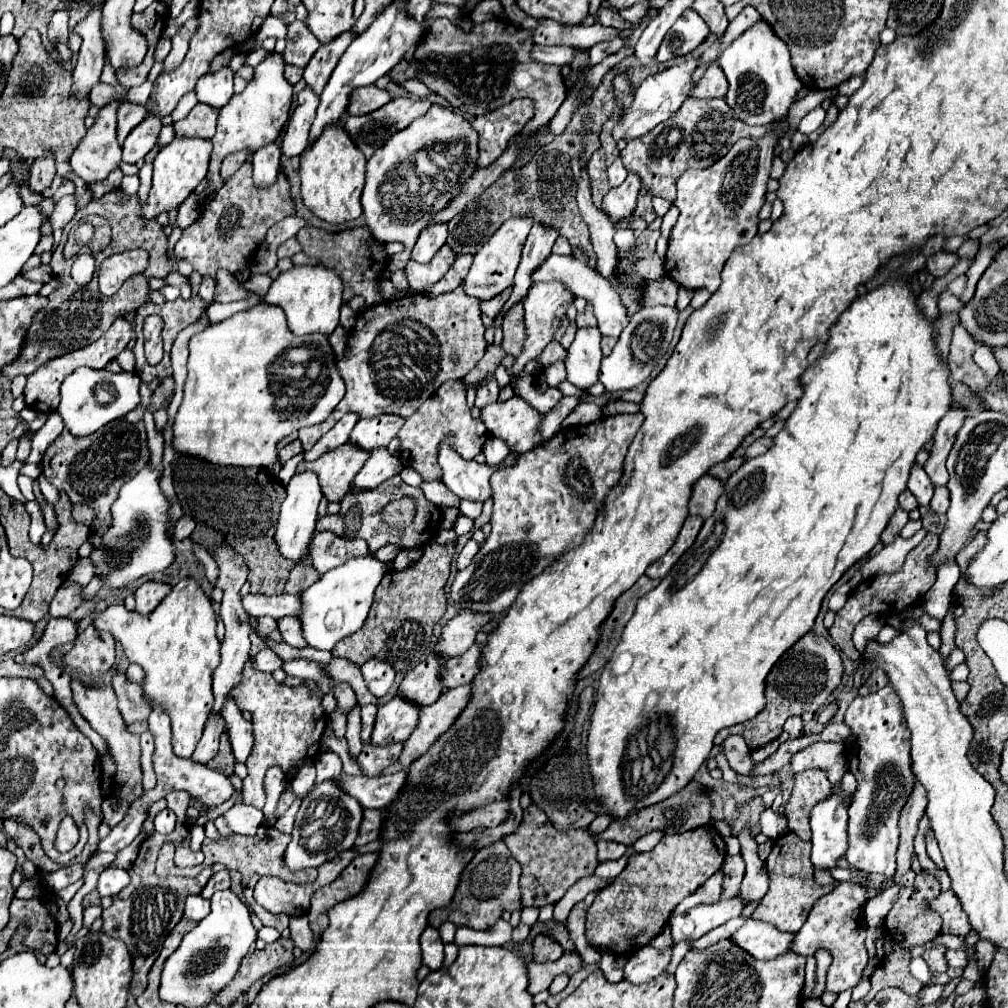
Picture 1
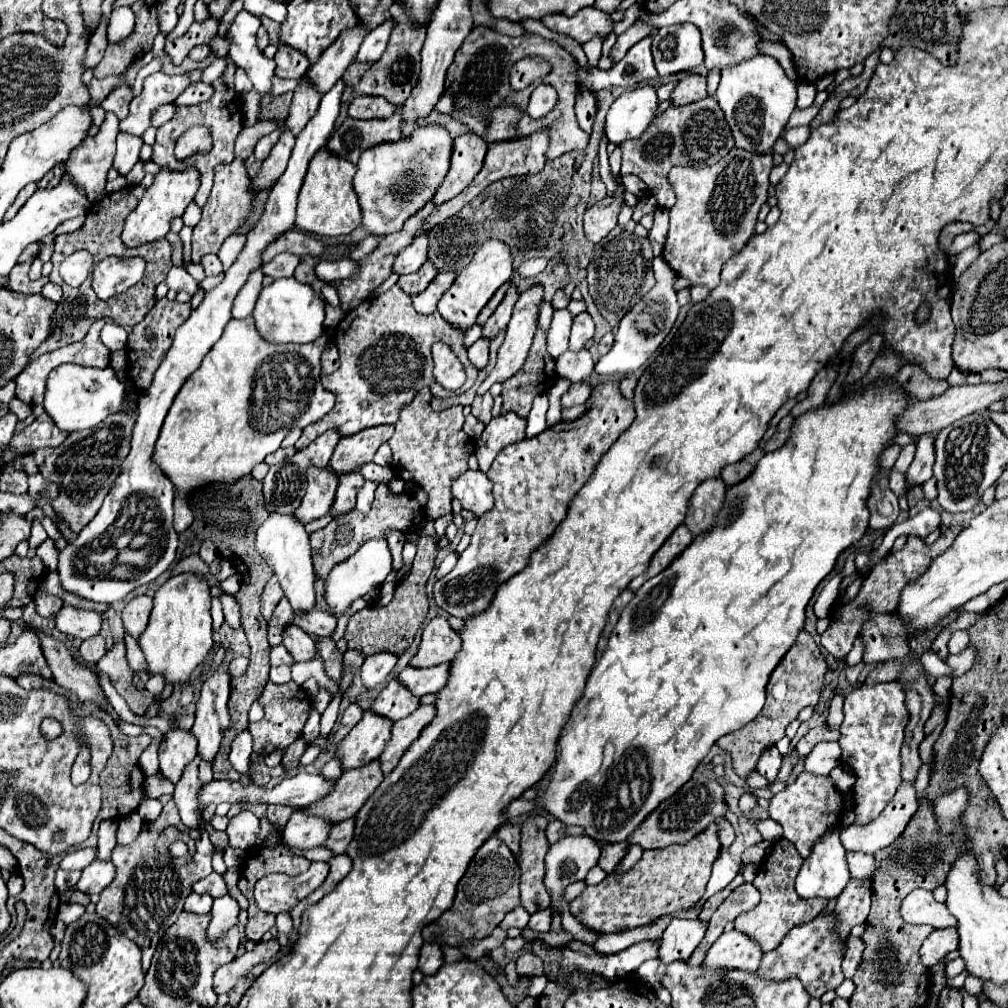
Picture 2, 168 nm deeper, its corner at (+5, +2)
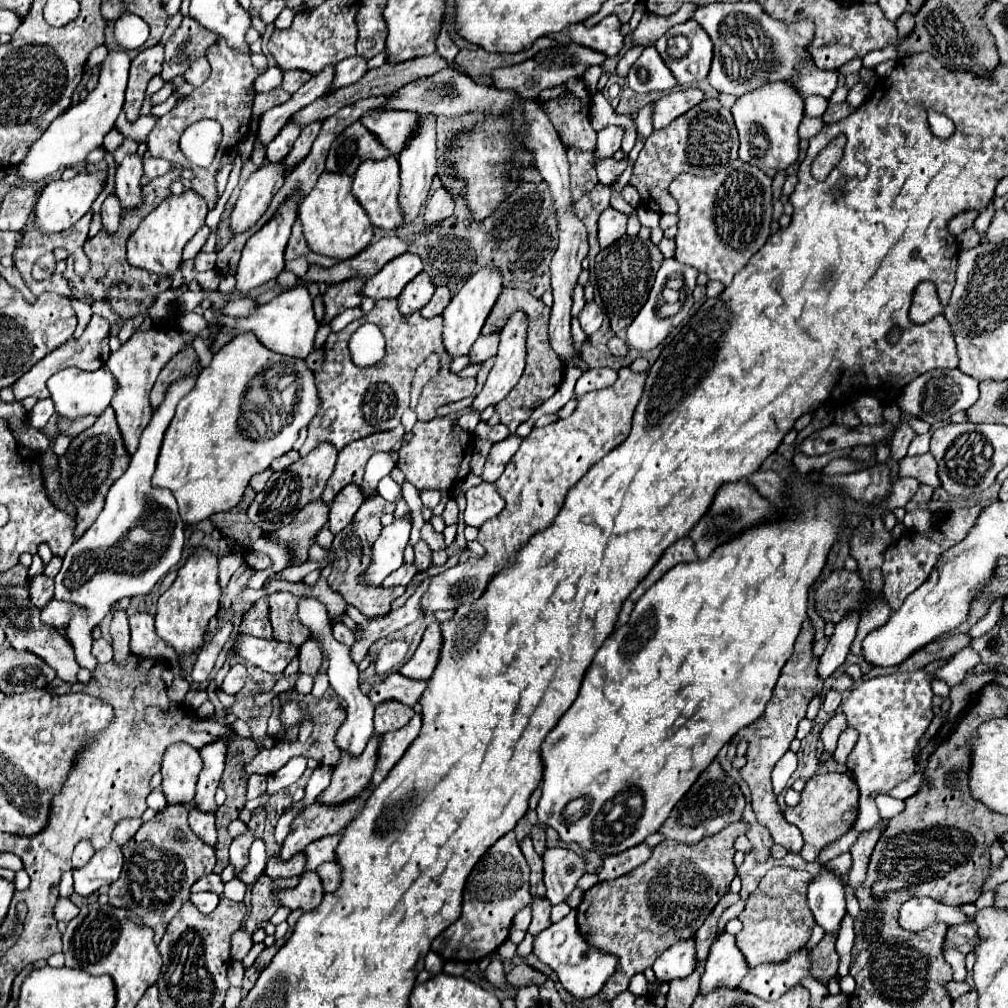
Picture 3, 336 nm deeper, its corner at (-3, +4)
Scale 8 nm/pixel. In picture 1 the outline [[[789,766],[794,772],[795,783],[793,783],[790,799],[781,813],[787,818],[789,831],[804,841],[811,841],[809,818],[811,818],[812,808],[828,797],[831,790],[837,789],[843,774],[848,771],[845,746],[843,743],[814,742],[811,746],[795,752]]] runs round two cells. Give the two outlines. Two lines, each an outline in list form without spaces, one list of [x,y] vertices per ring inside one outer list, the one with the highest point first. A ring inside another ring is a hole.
[[[817,741],[795,752],[789,766],[795,774],[820,769],[828,775],[831,789],[837,789],[843,774],[848,771],[847,754],[843,743]]]
[[[820,769],[806,770],[795,774],[793,778],[792,794],[781,813],[787,818],[789,831],[804,841],[811,841],[811,810],[829,796],[831,785],[828,775]]]

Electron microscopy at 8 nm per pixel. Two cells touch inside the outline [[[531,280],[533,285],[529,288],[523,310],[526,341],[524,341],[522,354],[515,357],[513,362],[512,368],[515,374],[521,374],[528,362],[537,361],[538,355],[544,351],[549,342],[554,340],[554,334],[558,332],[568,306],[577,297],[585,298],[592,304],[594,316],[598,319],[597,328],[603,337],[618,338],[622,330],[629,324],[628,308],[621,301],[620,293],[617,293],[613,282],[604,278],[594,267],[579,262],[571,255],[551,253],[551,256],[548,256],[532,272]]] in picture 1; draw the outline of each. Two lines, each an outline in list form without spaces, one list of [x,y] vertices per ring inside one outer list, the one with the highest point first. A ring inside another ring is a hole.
[[[551,253],[541,262],[540,266],[531,274],[532,283],[560,281],[568,290],[572,291],[577,297],[585,298],[593,306],[595,318],[598,320],[598,330],[602,336],[618,338],[622,330],[629,324],[628,308],[621,301],[620,293],[617,293],[613,282],[604,278],[598,270],[583,262],[579,262],[573,256],[558,255]]]
[[[551,281],[551,282],[536,282],[529,288],[527,298],[524,301],[524,323],[526,326],[526,341],[524,341],[524,349],[522,354],[515,357],[513,362],[513,371],[515,374],[521,374],[524,367],[528,362],[537,361],[538,355],[544,348],[546,348],[549,342],[554,340],[554,334],[558,332],[562,318],[566,316],[568,306],[576,300],[577,296],[572,294],[571,290],[568,290],[564,286],[563,282]]]

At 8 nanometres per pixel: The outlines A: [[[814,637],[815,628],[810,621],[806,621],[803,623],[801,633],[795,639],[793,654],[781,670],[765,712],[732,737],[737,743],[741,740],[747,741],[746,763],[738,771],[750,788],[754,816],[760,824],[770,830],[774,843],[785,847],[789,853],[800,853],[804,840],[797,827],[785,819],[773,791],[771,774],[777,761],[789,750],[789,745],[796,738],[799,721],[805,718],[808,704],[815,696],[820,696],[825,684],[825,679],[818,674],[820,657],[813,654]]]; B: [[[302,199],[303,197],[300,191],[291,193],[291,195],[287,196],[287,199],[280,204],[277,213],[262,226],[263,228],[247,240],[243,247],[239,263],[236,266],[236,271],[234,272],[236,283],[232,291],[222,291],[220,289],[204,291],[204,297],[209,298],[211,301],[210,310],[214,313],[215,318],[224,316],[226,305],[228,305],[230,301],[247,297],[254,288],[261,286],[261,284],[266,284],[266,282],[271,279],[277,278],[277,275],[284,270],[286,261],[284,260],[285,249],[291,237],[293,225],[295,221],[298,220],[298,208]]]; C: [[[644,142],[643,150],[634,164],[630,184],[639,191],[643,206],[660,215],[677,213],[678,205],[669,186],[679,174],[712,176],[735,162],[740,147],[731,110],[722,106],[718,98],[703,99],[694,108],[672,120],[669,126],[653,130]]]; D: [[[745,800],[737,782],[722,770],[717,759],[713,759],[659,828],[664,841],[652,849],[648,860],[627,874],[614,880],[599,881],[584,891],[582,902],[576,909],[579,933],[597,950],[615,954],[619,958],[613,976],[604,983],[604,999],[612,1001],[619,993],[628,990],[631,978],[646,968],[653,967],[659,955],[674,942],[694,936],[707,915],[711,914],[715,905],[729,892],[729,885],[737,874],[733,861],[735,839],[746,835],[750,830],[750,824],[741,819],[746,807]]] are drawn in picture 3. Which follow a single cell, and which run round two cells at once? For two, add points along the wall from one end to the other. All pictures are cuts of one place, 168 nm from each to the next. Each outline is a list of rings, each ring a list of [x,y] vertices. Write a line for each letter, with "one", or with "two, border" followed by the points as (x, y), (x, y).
A: one
B: one
C: one
D: two, border (740, 819), (732, 821), (712, 835), (703, 837), (697, 843), (664, 840)

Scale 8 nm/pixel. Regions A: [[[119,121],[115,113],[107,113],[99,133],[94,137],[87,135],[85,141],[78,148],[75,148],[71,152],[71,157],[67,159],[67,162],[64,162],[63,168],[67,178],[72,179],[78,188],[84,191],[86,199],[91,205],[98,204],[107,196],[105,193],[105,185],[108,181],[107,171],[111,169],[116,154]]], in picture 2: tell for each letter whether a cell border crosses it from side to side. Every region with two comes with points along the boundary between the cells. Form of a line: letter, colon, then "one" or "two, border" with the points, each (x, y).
A: one

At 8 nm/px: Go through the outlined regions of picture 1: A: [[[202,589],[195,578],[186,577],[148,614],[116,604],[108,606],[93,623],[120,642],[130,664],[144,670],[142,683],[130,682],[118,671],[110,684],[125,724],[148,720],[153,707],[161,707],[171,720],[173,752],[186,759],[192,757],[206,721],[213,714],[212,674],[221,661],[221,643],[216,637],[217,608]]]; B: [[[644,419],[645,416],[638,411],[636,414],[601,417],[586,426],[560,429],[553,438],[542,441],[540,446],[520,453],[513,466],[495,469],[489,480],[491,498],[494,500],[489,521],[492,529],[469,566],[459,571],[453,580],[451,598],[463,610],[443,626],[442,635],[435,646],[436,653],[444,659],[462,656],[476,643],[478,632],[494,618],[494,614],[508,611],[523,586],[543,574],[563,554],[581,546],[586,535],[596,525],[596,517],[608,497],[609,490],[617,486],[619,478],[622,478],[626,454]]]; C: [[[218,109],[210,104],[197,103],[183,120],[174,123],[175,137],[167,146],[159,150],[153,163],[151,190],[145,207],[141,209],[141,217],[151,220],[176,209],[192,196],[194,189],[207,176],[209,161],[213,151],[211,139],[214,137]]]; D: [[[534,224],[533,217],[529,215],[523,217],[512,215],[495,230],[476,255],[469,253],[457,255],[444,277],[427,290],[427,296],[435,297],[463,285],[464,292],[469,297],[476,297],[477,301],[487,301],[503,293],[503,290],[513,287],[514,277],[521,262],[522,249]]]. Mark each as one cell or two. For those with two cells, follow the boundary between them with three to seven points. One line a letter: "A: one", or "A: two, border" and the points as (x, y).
A: two, border (141, 683), (142, 696), (152, 707)
B: two, border (463, 609), (479, 612), (495, 613)
C: two, border (176, 136), (198, 136), (210, 139)
D: two, border (474, 255), (467, 274), (462, 279), (463, 284)

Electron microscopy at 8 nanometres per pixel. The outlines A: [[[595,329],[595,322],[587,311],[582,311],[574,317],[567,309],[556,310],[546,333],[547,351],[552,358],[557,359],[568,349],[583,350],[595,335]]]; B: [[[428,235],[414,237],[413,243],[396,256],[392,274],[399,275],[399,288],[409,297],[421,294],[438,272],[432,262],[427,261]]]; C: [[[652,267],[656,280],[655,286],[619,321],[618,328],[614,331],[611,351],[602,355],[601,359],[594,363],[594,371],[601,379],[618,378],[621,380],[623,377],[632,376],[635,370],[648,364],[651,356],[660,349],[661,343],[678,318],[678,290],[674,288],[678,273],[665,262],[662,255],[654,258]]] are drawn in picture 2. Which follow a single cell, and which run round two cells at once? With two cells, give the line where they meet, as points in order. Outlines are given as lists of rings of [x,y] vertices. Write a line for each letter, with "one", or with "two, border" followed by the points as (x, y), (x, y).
A: two, border (574, 317), (569, 330), (568, 348)
B: two, border (426, 261), (412, 273), (399, 276)
C: one

